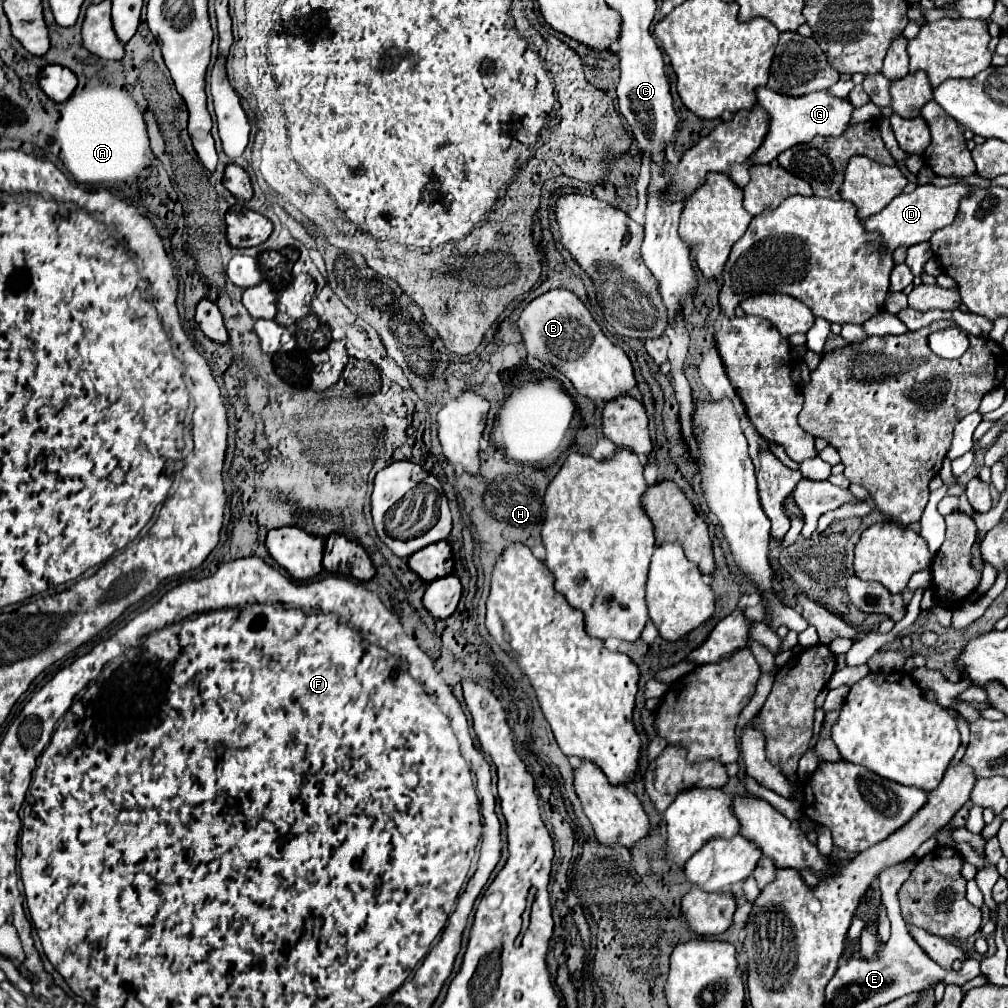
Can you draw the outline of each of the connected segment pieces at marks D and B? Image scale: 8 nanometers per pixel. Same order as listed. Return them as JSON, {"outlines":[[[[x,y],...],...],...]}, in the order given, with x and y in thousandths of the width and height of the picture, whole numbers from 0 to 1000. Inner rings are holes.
{"outlines":[[[[927,183],[911,185],[905,192],[889,194],[871,212],[859,216],[857,224],[859,224],[859,228],[871,228],[877,238],[877,244],[883,250],[887,250],[891,244],[901,246],[901,244],[913,242],[913,240],[921,240],[929,228],[946,220],[948,210],[950,210],[950,202],[960,192],[962,192],[960,183],[944,183],[944,185],[937,185],[937,187],[931,187]]],[[[546,288],[530,296],[518,310],[514,325],[520,333],[520,341],[526,353],[548,361],[558,369],[571,385],[573,391],[587,397],[609,397],[613,393],[627,393],[631,387],[631,375],[625,355],[617,345],[609,343],[595,323],[589,319],[585,308],[565,288]]]]}

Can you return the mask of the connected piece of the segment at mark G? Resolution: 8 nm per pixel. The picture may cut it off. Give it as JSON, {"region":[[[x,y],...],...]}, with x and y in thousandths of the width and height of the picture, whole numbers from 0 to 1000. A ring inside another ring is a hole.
{"region":[[[750,87],[752,103],[760,107],[764,113],[764,131],[760,135],[758,145],[752,147],[752,151],[746,155],[744,161],[750,163],[764,163],[770,159],[770,155],[794,141],[804,141],[808,135],[833,135],[841,125],[847,111],[847,105],[841,97],[831,97],[823,93],[821,89],[815,91],[804,91],[800,95],[778,95],[764,87]],[[770,143],[770,145],[764,145]]]}

